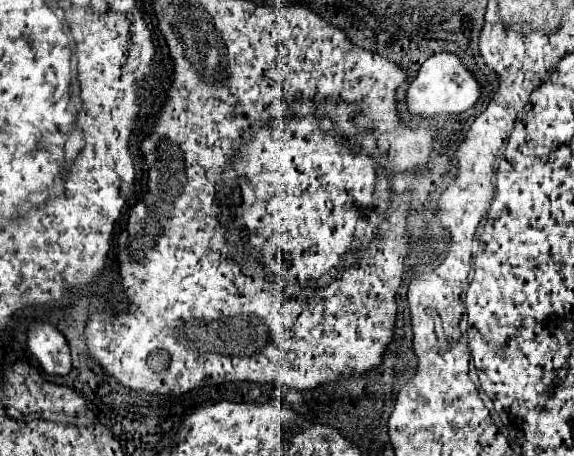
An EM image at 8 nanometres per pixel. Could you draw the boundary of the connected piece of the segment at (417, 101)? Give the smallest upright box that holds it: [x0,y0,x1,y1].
[407,52,481,116]

